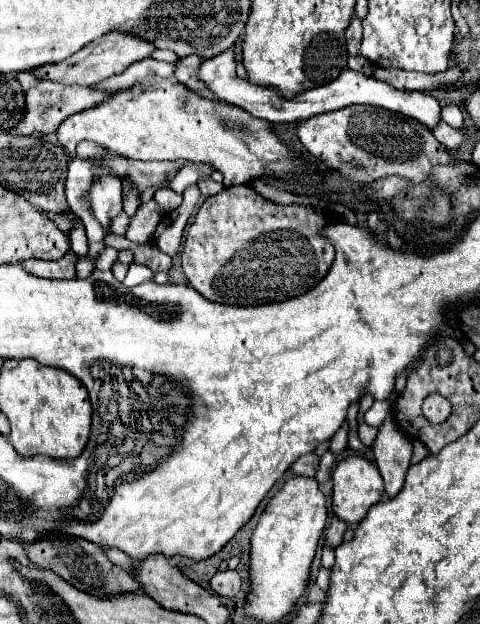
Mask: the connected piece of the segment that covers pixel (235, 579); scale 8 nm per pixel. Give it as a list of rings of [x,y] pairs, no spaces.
[[[223,570],[211,578],[211,590],[223,598],[235,598],[241,590],[241,576],[237,570]]]

